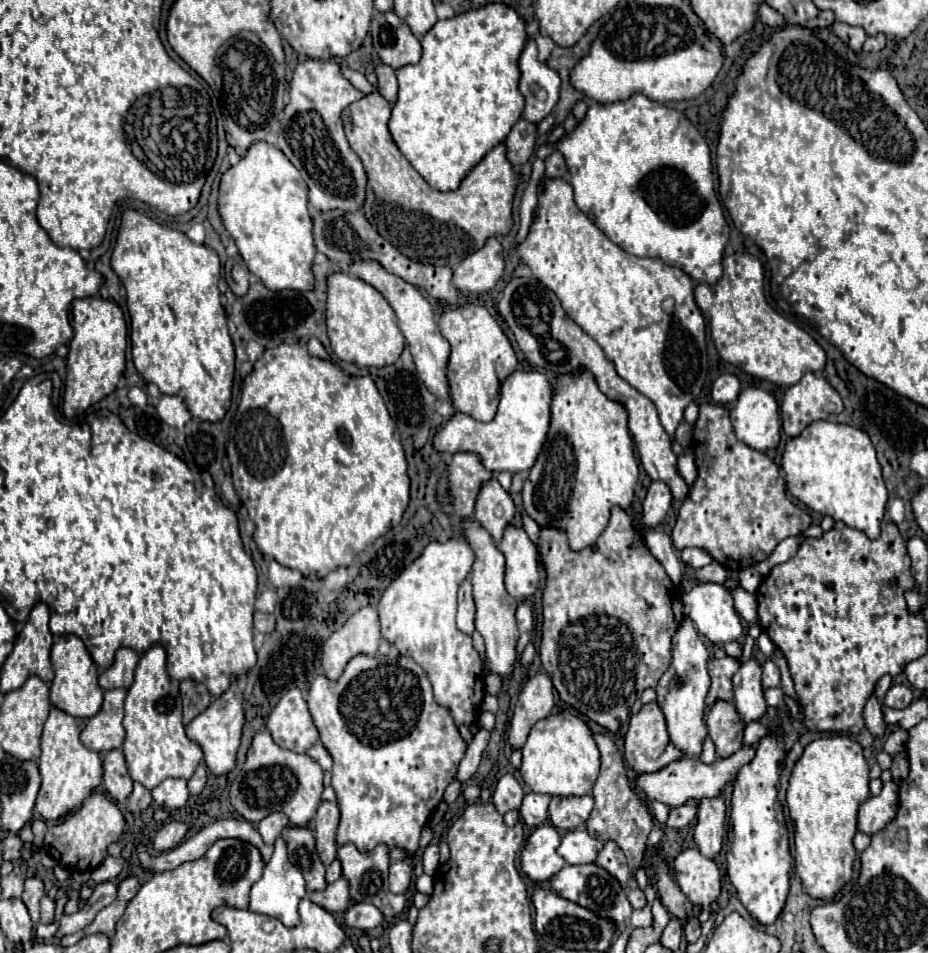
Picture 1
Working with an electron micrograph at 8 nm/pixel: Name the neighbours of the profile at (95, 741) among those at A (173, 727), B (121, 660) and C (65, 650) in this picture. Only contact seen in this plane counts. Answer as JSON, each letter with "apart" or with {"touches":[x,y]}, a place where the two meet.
{"A":{"touches":[123,719]},"B":{"touches":[115,687]},"C":{"touches":[100,707]}}

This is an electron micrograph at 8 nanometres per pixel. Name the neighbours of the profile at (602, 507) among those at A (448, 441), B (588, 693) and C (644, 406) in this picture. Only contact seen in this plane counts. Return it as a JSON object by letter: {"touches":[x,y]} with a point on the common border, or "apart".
{"A":{"touches":[548,428]},"B":{"touches":[596,538]},"C":{"touches":[629,431]}}

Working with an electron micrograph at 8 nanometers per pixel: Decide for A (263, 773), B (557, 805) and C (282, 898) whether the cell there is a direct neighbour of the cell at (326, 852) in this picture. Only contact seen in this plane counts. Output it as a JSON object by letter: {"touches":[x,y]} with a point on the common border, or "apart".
{"A":{"touches":[316,812]},"B":"apart","C":"apart"}

